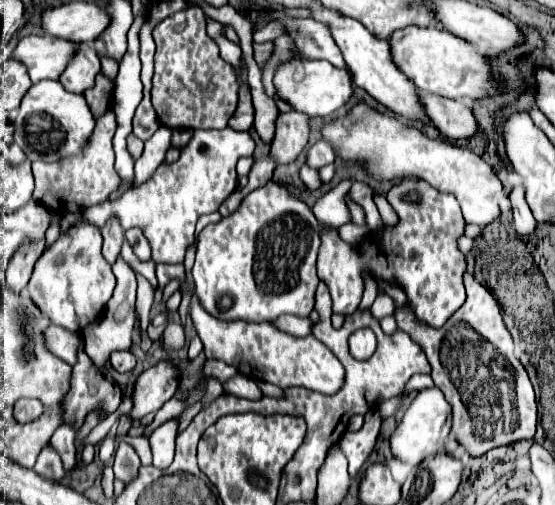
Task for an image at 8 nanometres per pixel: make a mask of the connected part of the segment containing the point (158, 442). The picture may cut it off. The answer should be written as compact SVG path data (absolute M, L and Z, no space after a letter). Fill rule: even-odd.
M170 419L156 427L150 433L150 447L152 447L152 465L158 469L166 469L174 459L174 439L178 433L178 421Z

